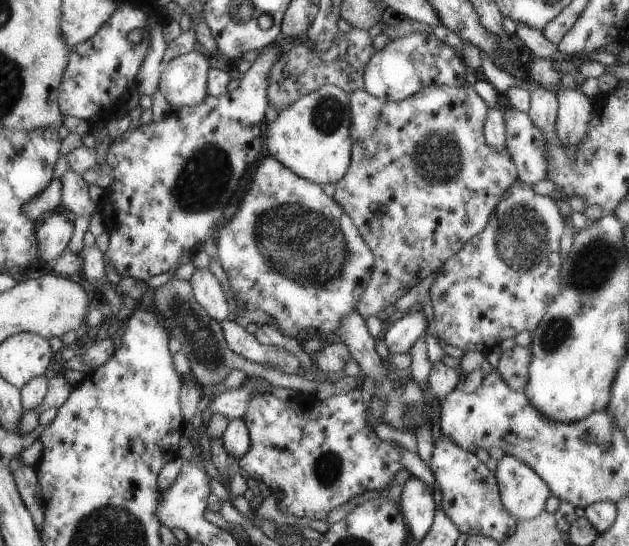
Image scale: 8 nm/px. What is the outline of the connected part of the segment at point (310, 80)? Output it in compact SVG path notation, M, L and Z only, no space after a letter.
M351 27L346 34L338 32L331 41L331 46L320 55L315 55L306 42L299 40L285 47L275 60L266 86L266 97L271 106L280 111L299 97L317 90L323 85L333 85L351 94L355 89L363 89L363 71L366 62L375 52L371 46L371 38L367 31Z

